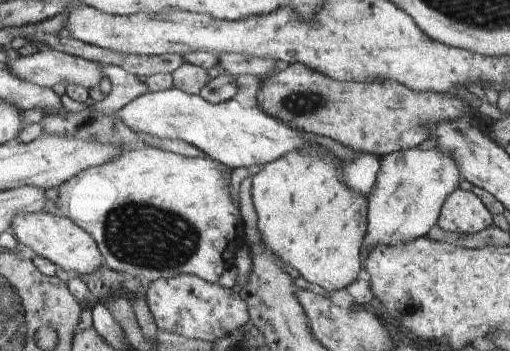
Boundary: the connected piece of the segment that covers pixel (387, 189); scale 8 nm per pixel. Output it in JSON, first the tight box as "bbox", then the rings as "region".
{"bbox":[363,147,461,264],"region":[[[426,147],[426,151],[420,149],[398,150],[388,154],[382,159],[383,165],[379,171],[379,179],[375,185],[374,191],[369,197],[369,226],[367,237],[363,241],[364,264],[373,249],[379,245],[400,245],[414,241],[416,238],[425,236],[427,231],[439,219],[439,211],[443,207],[444,201],[448,194],[455,190],[461,177],[458,165],[456,165],[446,152]]]}

